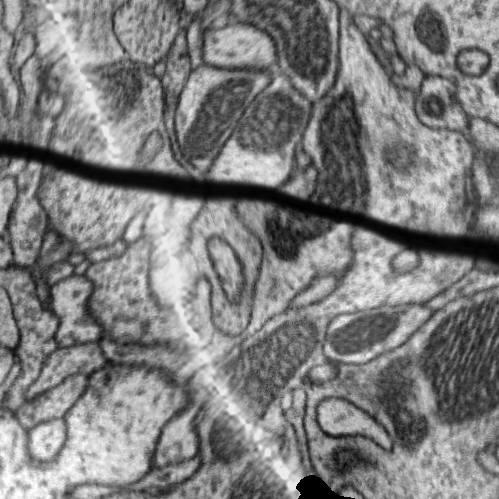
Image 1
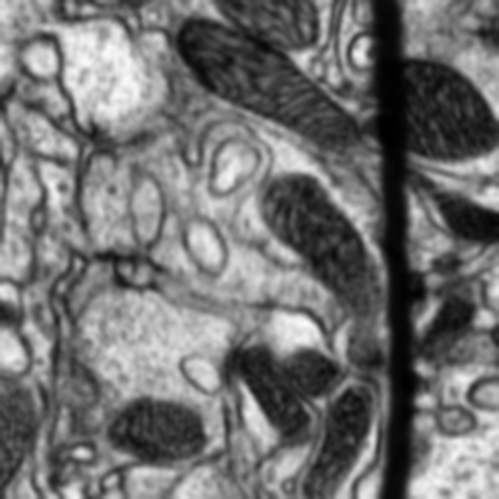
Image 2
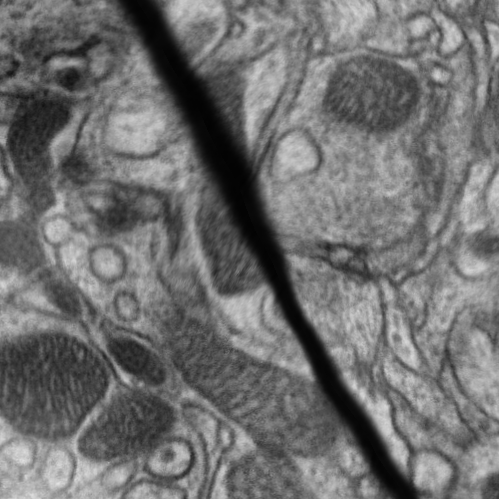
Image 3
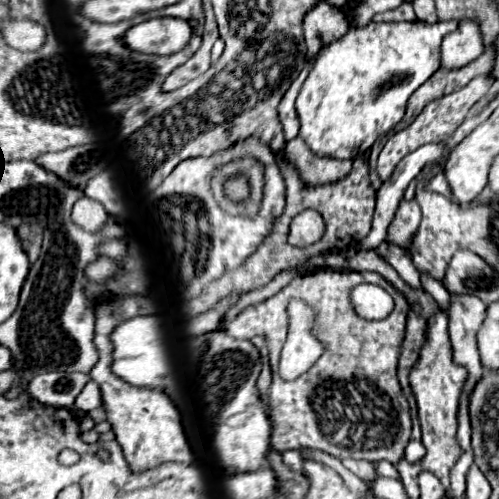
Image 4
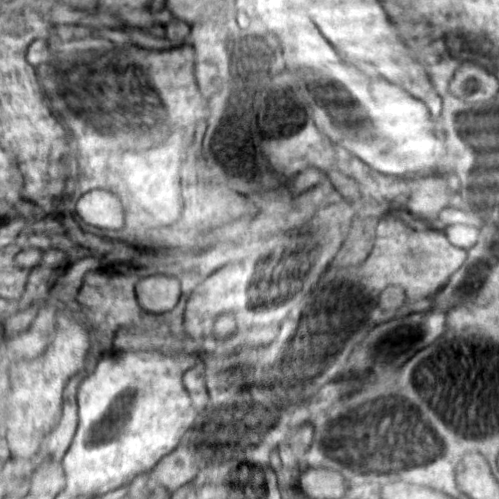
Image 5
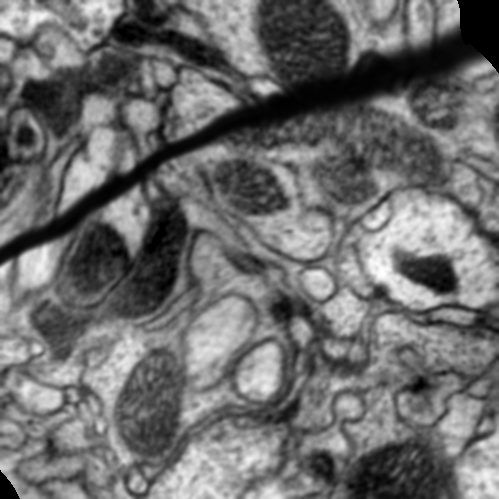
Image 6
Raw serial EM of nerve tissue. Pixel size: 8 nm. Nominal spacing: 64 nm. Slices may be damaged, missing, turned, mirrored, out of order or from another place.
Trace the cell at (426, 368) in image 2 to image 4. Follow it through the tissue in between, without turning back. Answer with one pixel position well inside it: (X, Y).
(56, 388)

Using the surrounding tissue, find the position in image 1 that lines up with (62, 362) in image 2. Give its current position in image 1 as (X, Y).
(48, 184)

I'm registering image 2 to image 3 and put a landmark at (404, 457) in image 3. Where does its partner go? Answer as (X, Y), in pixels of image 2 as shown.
(64, 69)

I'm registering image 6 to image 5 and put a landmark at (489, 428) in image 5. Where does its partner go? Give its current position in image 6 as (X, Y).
(329, 12)

